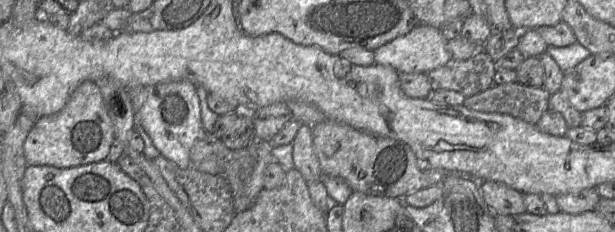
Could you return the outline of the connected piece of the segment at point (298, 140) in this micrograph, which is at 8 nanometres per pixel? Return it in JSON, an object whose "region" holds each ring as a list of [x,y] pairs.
{"region":[[[301,125],[292,141],[294,169],[306,182],[322,181],[322,171],[312,144],[312,130]]]}

